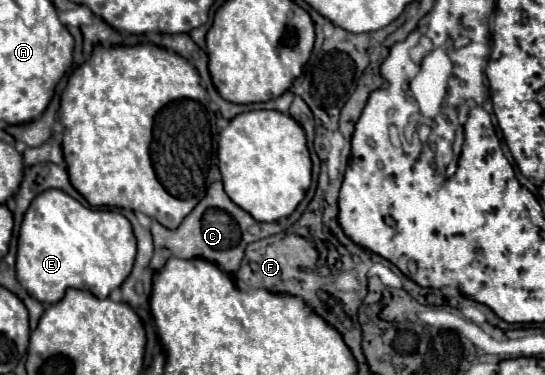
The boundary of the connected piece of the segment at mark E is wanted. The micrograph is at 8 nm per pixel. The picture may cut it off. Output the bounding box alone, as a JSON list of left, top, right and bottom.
[16,190,136,304]

